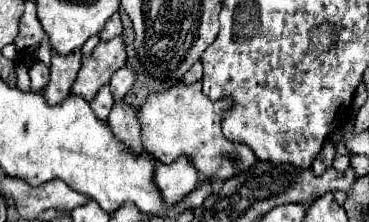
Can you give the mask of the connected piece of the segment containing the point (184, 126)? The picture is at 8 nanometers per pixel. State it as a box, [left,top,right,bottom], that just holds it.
[137,82,257,182]

